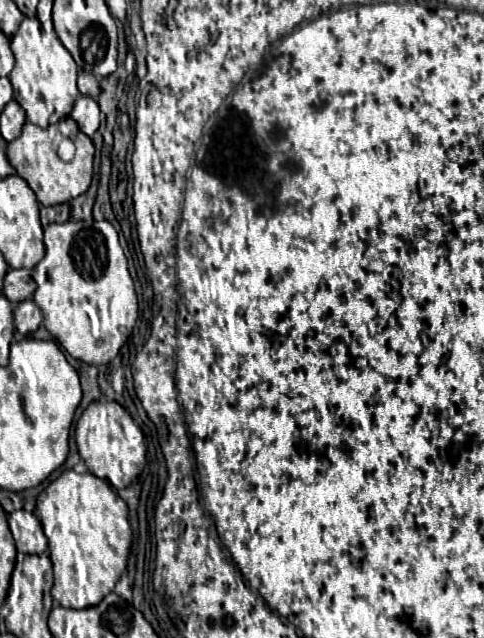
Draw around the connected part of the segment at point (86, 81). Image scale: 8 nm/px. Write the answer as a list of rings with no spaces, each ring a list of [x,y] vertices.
[[[80,73],[78,89],[80,89],[82,95],[88,95],[88,97],[98,97],[100,95],[100,85],[98,85],[96,77],[88,75],[88,73]]]

